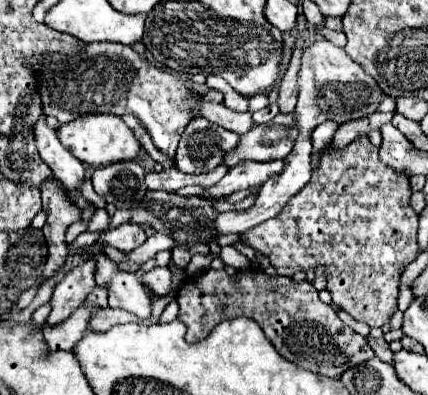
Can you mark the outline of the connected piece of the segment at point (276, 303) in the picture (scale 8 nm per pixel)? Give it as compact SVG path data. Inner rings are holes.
M208 269L200 275L188 277L180 285L176 301L180 305L178 321L188 327L188 343L204 339L220 321L244 315L252 317L260 325L268 341L274 343L276 351L284 359L312 373L322 373L324 377L338 379L346 369L374 357L374 351L370 349L366 337L346 327L338 313L330 305L320 301L316 287L306 279L294 281L292 277L282 275L268 277L264 273L252 271L228 273L226 269Z

